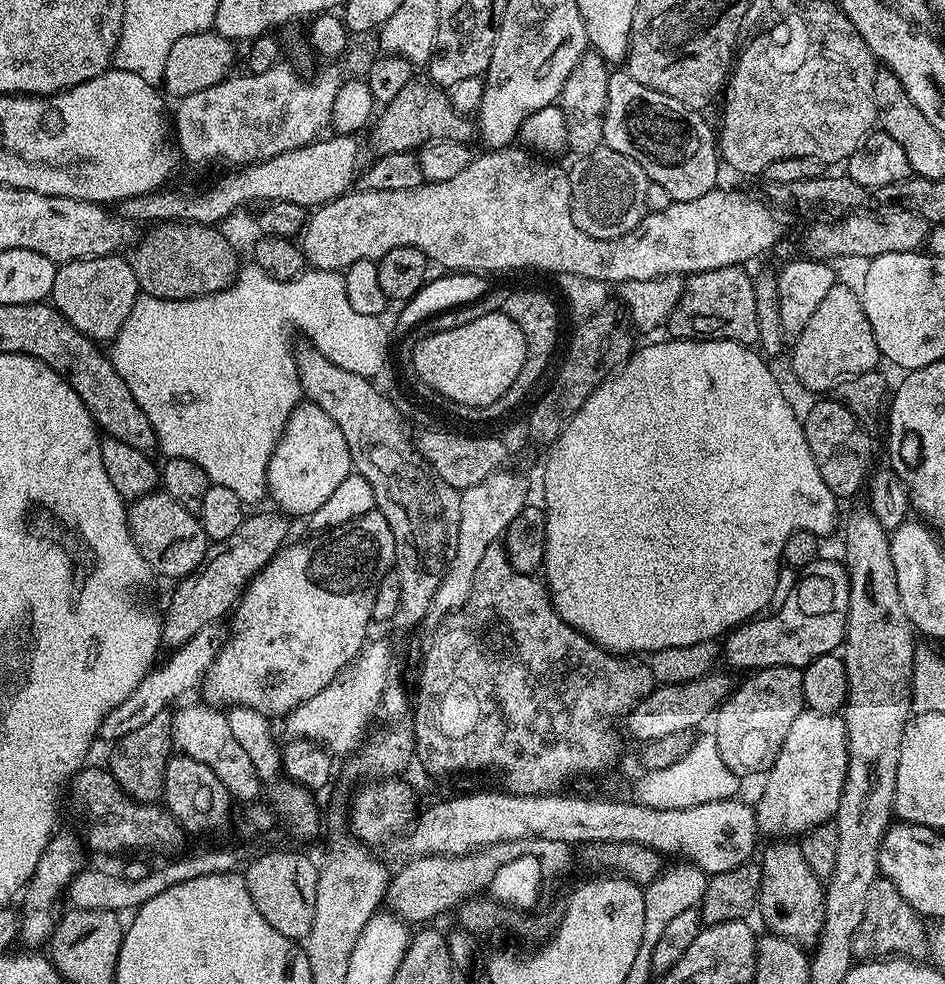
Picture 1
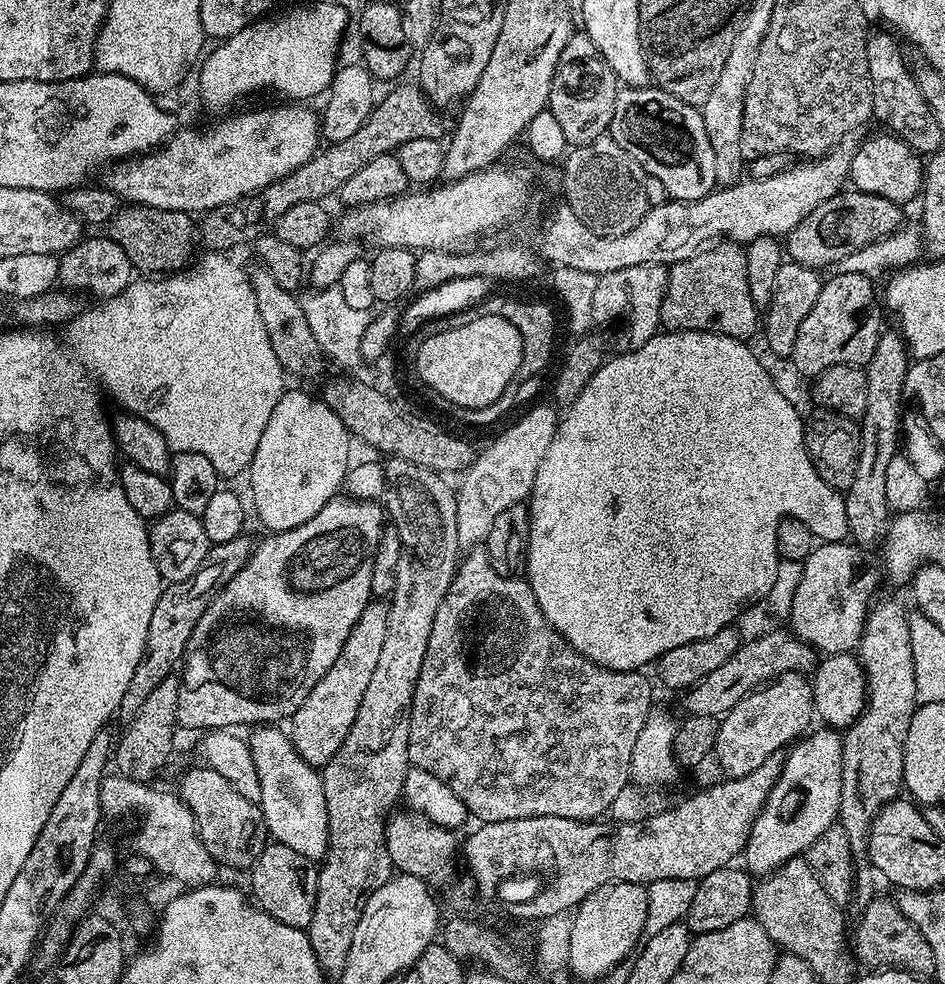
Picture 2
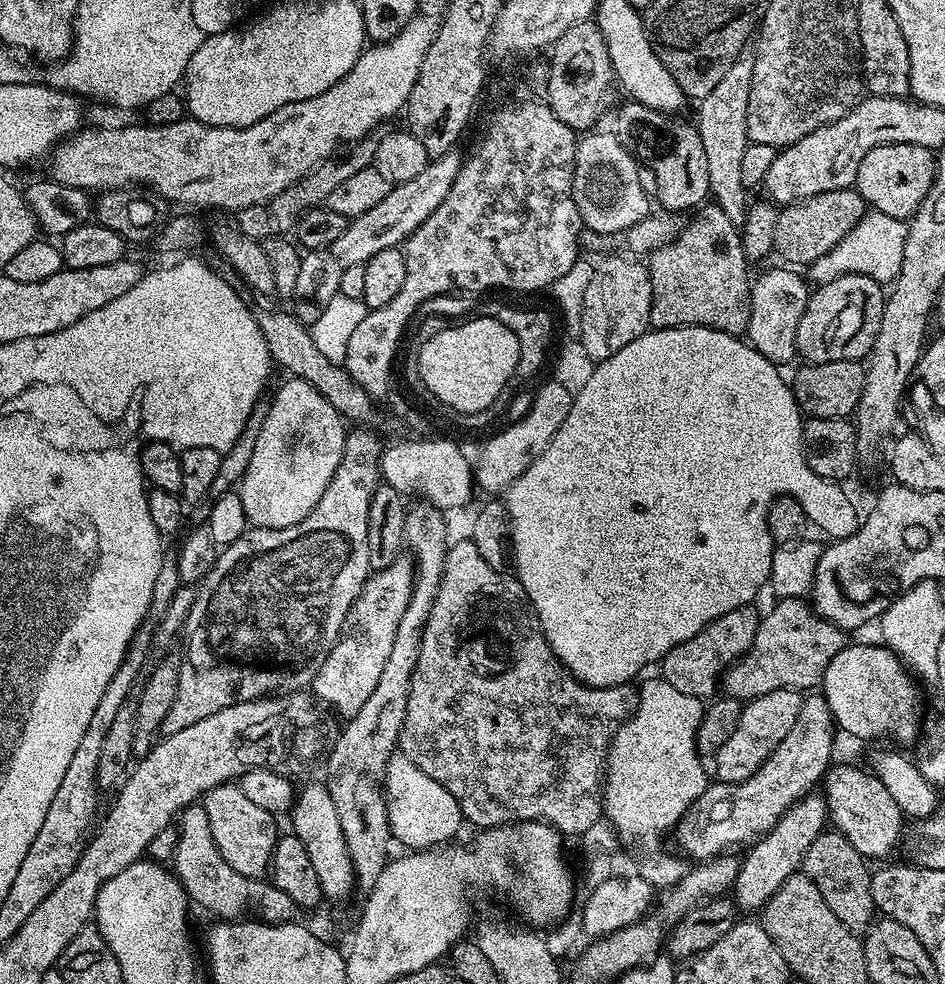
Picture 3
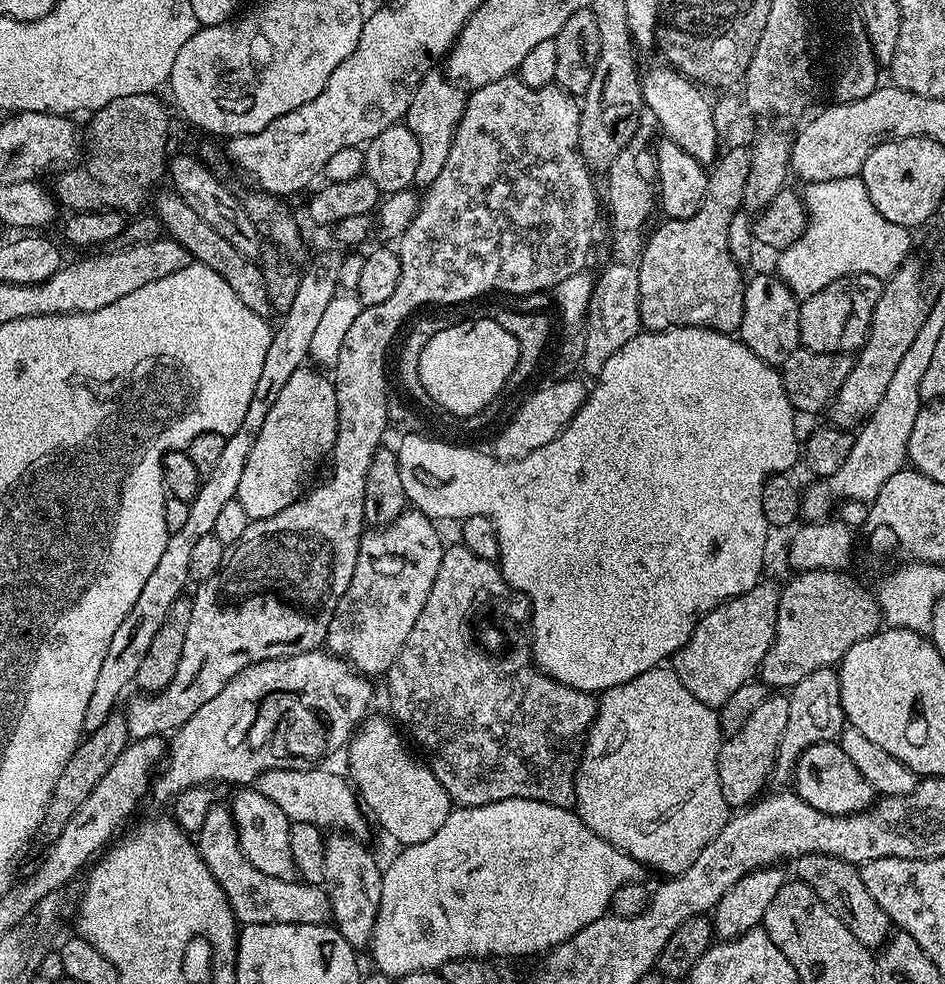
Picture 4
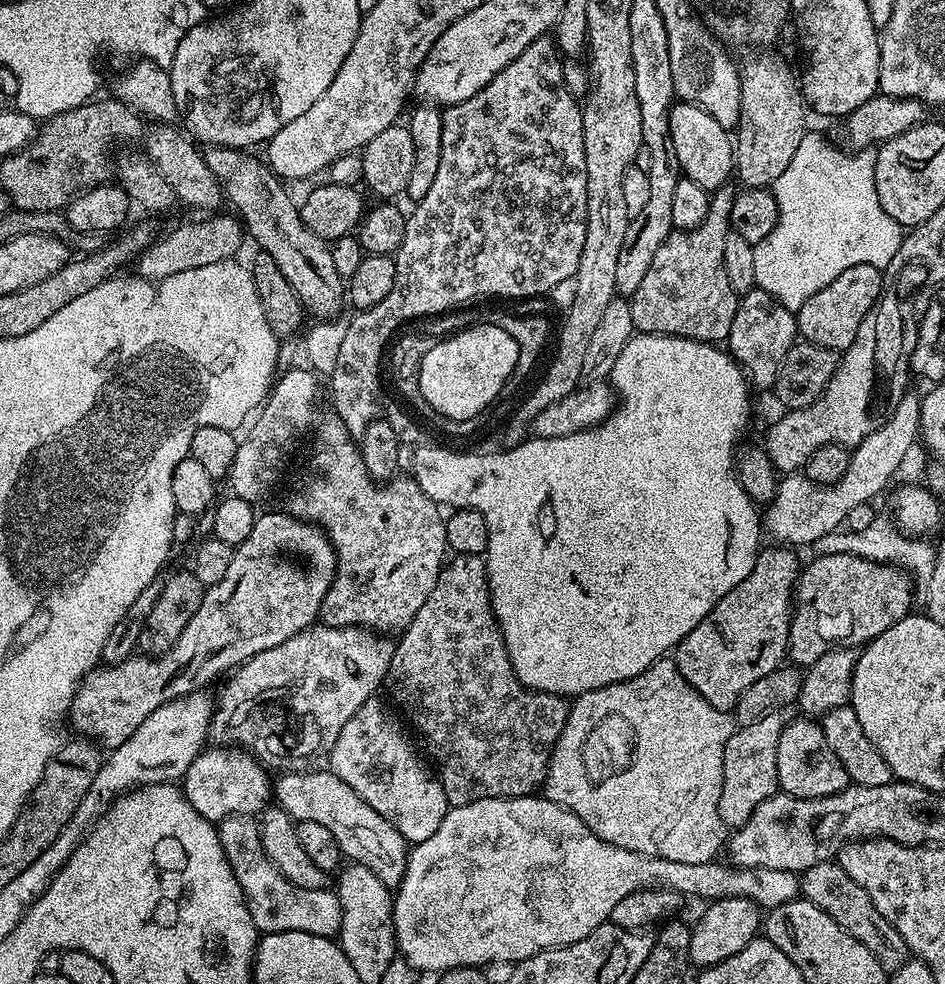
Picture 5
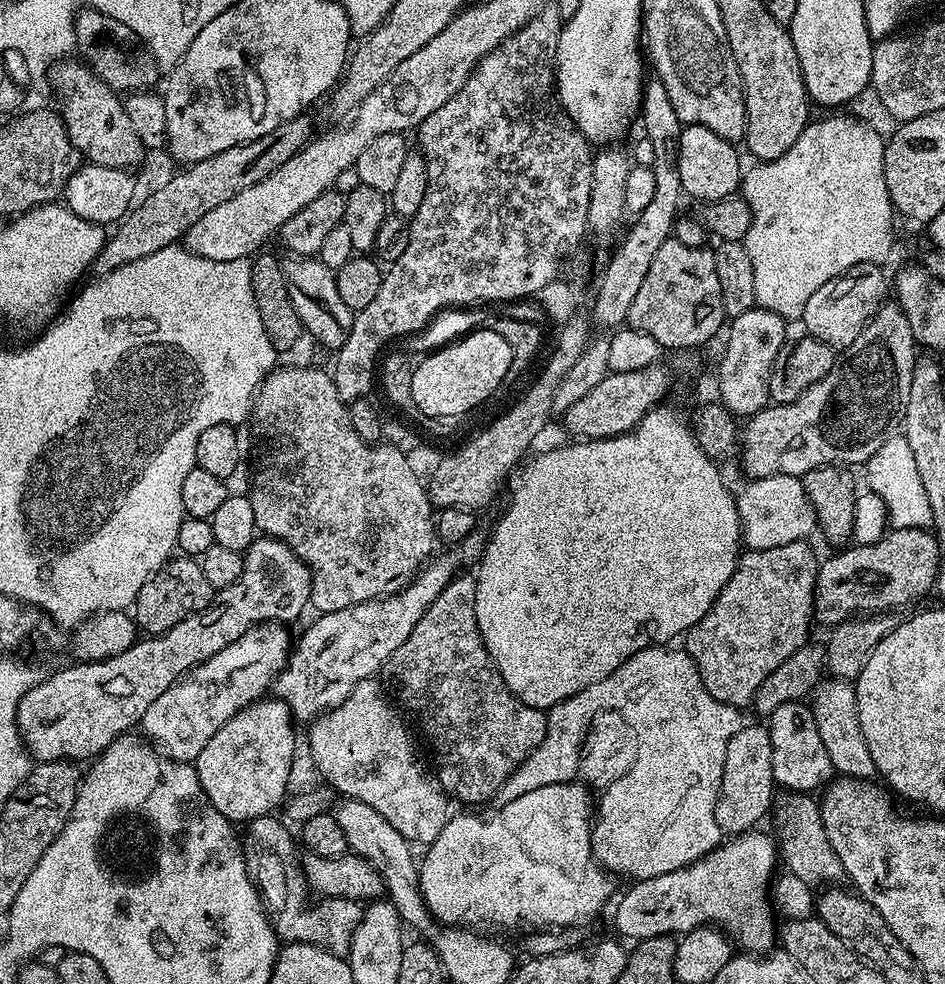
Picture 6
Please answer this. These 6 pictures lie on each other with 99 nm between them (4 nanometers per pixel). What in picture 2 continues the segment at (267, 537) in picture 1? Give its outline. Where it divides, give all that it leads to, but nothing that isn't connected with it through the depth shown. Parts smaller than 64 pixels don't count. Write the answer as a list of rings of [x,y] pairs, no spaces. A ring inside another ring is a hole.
[[[248,534],[230,538],[230,542],[222,542],[209,547],[205,564],[190,578],[182,582],[168,584],[158,598],[158,606],[154,606],[154,614],[150,618],[150,626],[146,630],[146,646],[144,656],[138,662],[138,670],[134,670],[134,678],[130,678],[130,686],[126,686],[126,694],[122,694],[122,702],[118,713],[121,721],[132,720],[138,714],[138,706],[146,702],[146,697],[154,691],[158,682],[177,671],[183,661],[188,644],[192,640],[194,626],[198,626],[198,618],[207,610],[208,604],[218,589],[252,557],[254,540]]]

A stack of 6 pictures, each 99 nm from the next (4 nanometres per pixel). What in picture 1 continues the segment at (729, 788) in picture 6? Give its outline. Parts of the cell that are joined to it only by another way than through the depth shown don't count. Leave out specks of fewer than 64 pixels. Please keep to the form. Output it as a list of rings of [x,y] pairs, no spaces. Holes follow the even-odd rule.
[[[774,666],[753,671],[749,676],[752,677],[741,688],[739,685],[714,713],[718,754],[722,754],[722,762],[741,778],[755,772],[767,773],[782,750],[782,742],[786,742],[786,734],[790,734],[790,726],[794,726],[794,718],[806,708],[801,669]]]

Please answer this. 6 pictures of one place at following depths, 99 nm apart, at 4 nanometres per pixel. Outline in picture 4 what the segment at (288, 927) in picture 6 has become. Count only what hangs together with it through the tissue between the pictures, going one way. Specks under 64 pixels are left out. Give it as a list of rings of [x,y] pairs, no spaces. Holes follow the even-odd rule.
[[[216,802],[205,816],[205,824],[198,833],[198,847],[200,857],[206,862],[210,874],[222,886],[230,906],[234,910],[237,921],[241,925],[245,924],[327,924],[333,919],[331,910],[331,900],[323,887],[315,884],[306,884],[299,879],[283,880],[282,878],[270,878],[270,874],[262,874],[262,870],[257,870],[255,866],[250,866],[250,862],[242,854],[238,834],[236,833],[236,823],[232,817],[231,807],[227,803]]]

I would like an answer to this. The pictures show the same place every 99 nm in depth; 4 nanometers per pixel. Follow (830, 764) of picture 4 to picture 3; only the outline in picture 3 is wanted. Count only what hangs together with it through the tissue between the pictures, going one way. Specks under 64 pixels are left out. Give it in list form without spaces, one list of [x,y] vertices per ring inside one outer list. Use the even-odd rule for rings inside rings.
[[[852,764],[829,767],[822,781],[822,795],[828,807],[831,827],[841,832],[850,842],[850,846],[854,846],[854,850],[858,850],[858,854],[869,861],[883,861],[888,858],[883,856],[890,855],[899,840],[901,843],[906,817],[900,811],[898,802],[894,802],[890,790],[886,790],[886,786],[882,786],[880,779],[871,771],[863,772]]]

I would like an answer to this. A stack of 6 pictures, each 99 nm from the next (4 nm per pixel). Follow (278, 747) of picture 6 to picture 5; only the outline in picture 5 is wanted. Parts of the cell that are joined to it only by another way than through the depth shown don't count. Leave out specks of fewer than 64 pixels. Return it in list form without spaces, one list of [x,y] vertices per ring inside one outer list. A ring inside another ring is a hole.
[[[232,746],[205,749],[190,764],[182,778],[182,791],[198,814],[218,824],[227,816],[257,815],[272,798],[272,780],[267,769],[249,753]]]

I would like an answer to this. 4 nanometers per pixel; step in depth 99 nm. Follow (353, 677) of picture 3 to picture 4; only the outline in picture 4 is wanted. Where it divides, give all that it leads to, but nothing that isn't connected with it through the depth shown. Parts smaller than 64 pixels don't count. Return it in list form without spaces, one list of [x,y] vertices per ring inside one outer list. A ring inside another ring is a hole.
[[[405,510],[392,524],[365,531],[360,537],[354,578],[350,578],[350,586],[346,586],[346,594],[342,594],[334,610],[326,648],[331,655],[347,660],[365,677],[383,677],[387,673],[388,667],[398,658],[406,638],[410,638],[410,630],[414,630],[414,622],[418,622],[418,614],[422,614],[426,598],[430,598],[430,586],[434,586],[434,578],[438,578],[446,547],[445,541],[440,541],[439,530],[432,524],[435,524],[433,517],[425,516],[423,512]]]

